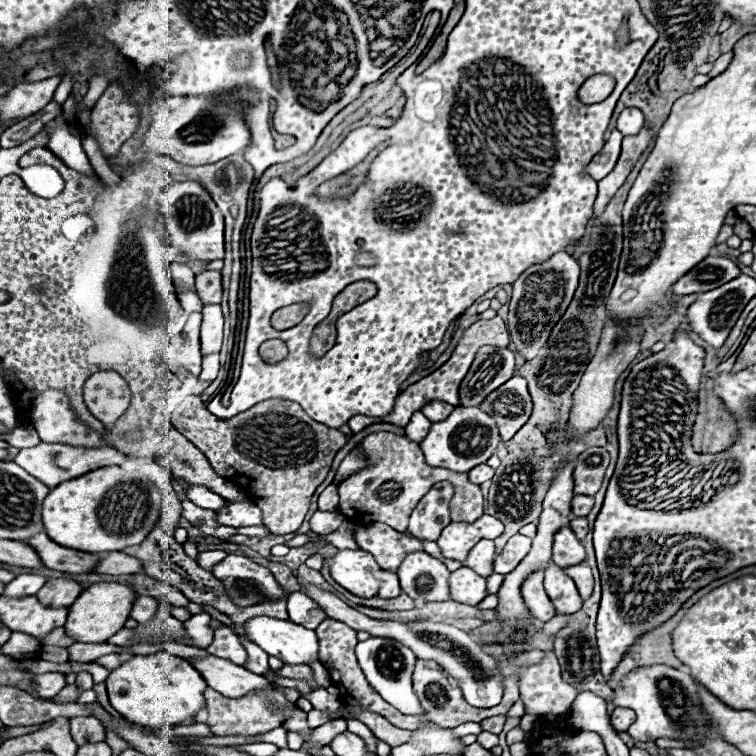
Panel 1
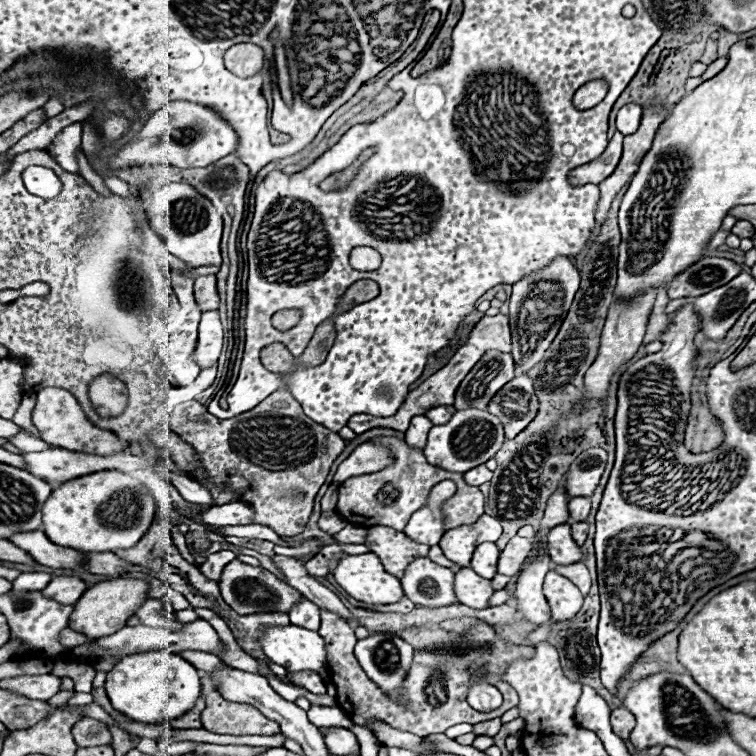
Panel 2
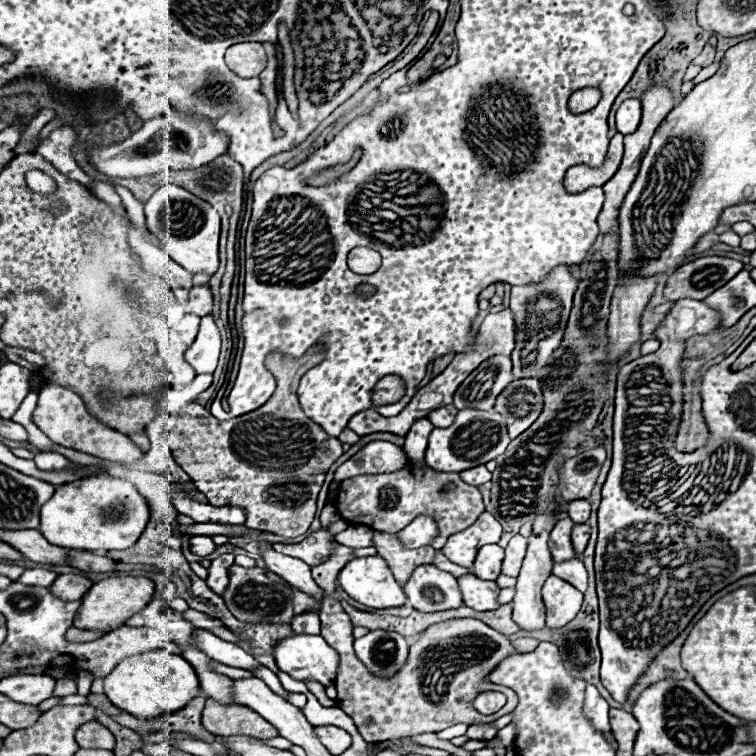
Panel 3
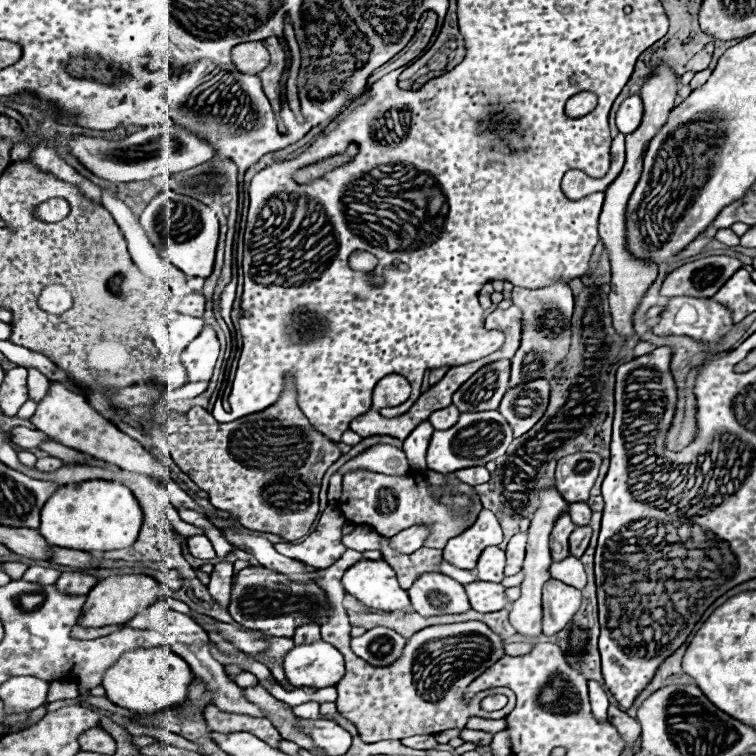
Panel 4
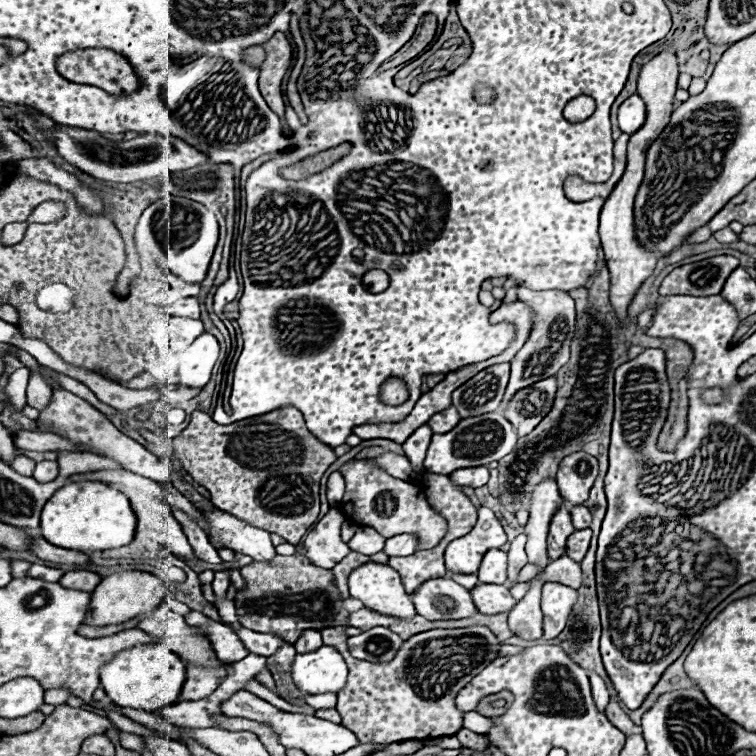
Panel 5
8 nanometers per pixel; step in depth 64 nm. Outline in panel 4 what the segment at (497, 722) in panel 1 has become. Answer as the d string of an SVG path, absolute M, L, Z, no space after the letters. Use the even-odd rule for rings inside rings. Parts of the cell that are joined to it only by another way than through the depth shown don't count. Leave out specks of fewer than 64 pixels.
M462 730L462 734L460 734L460 738L464 740L464 742L474 742L474 744L478 744L478 746L486 746L486 744L490 744L492 742L492 736L494 734L490 734L490 732L482 732L482 730Z

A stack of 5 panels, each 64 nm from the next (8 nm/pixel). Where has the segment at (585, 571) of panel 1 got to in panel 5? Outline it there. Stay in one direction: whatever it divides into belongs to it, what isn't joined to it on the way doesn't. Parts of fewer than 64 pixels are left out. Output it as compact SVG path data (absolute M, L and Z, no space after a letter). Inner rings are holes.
M562 556L558 560L552 560L546 566L544 578L548 582L560 582L560 584L570 586L570 588L580 588L582 586L582 568L572 558Z

